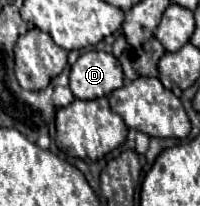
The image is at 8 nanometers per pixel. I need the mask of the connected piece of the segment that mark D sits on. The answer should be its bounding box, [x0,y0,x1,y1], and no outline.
[69,51,123,99]

